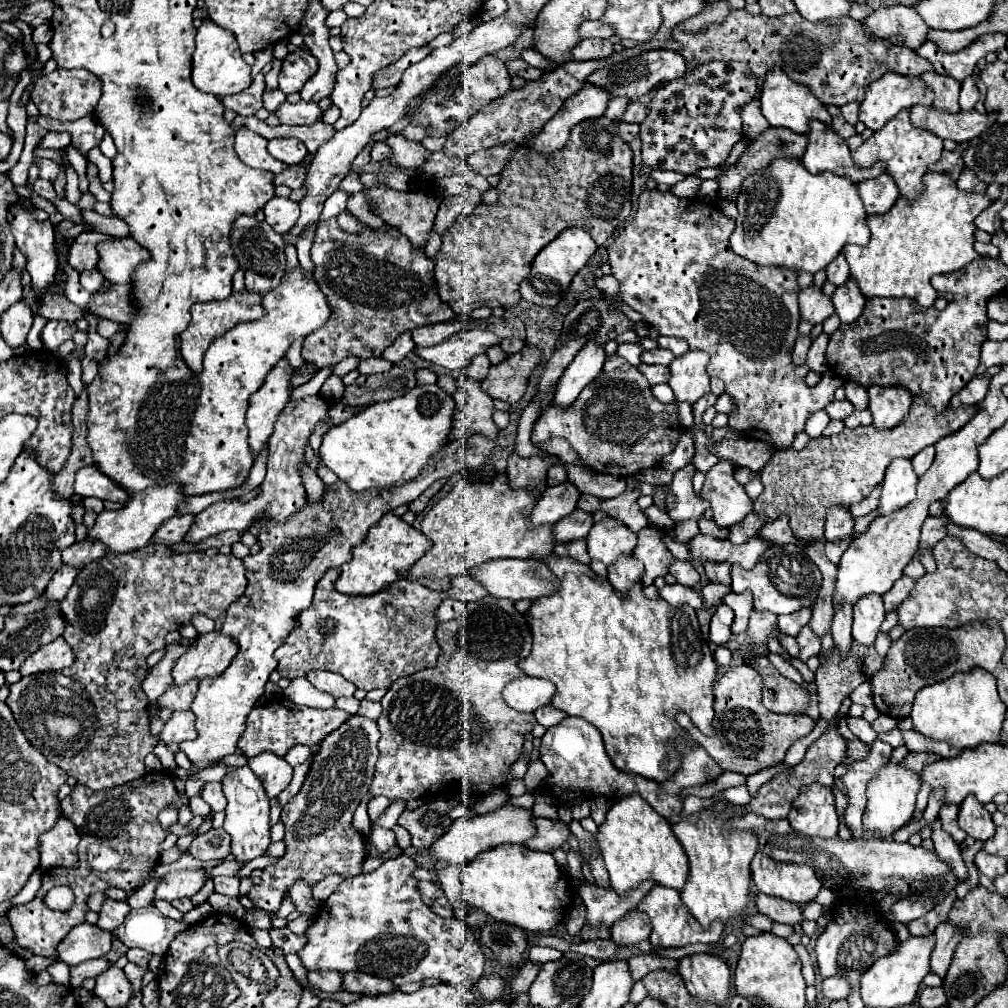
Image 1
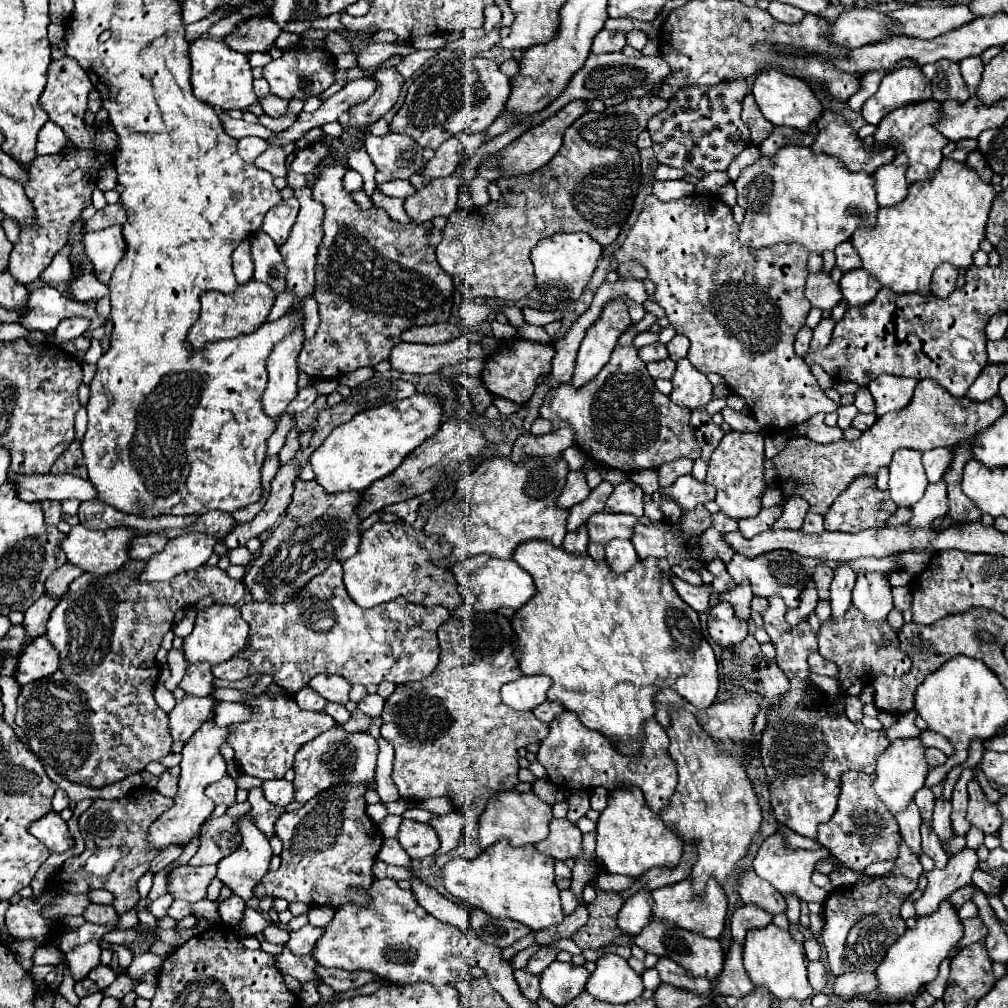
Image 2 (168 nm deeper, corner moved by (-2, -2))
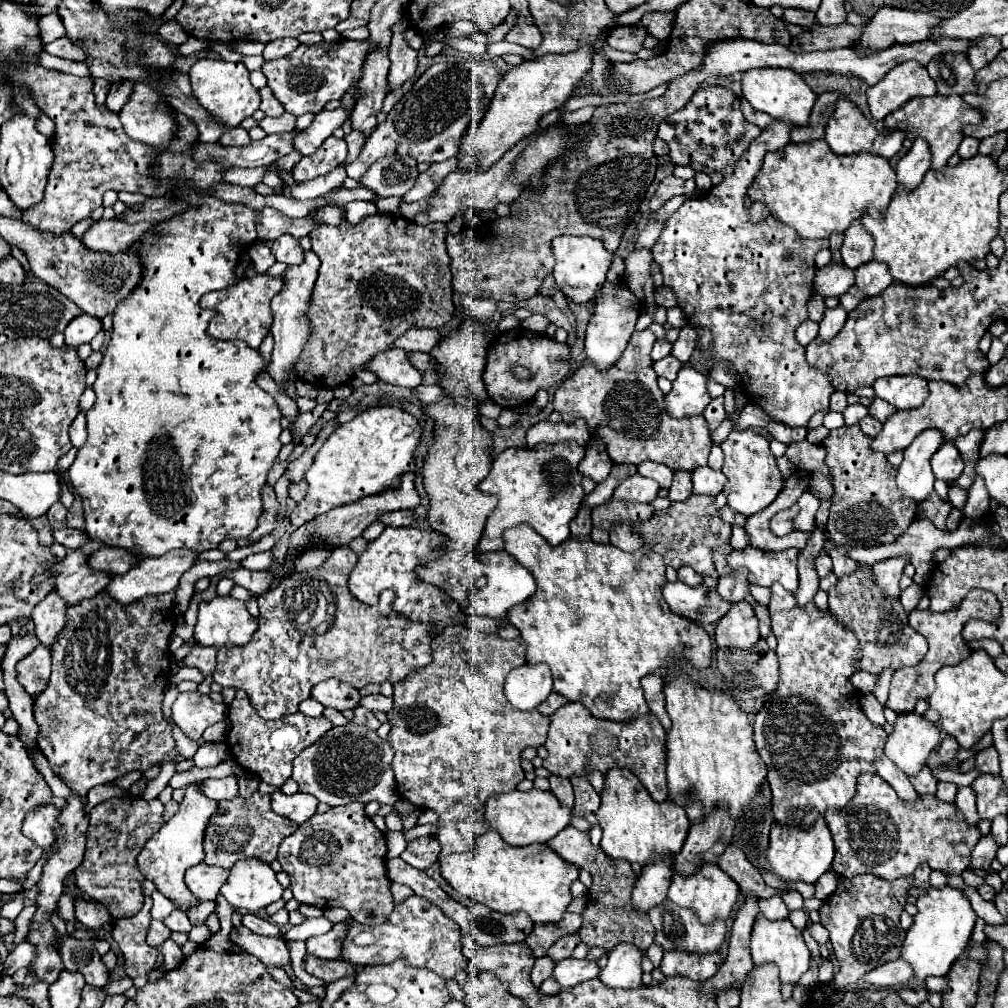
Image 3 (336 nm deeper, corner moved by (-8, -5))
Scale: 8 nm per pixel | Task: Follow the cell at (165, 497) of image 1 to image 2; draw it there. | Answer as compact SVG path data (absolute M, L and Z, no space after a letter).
M82 524L74 526L66 540L60 544L70 564L78 566L82 572L90 572L96 576L106 576L122 568L128 560L128 540L132 540L132 528L108 528L108 530L88 530Z

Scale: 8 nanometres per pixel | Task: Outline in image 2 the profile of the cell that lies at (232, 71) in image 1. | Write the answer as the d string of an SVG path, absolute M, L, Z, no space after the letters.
M198 38L190 44L190 62L190 84L198 100L204 100L206 104L220 110L244 110L246 106L256 102L256 94L252 88L252 68L246 54L230 50L222 40Z

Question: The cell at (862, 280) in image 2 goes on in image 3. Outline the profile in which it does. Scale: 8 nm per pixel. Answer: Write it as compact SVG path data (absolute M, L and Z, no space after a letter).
M870 261L864 263L862 267L856 269L856 287L866 293L868 297L876 297L880 295L894 279L888 273L886 263L878 263L878 261Z

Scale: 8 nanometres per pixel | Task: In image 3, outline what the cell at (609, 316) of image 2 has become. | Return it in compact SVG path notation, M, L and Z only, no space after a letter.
M606 281L594 301L596 301L596 309L594 309L594 315L590 317L590 323L588 323L588 329L586 329L584 353L586 353L586 359L590 363L594 363L596 369L606 371L624 353L628 339L634 333L636 319L642 311L642 303L628 291L628 287L622 281L620 283L608 283Z

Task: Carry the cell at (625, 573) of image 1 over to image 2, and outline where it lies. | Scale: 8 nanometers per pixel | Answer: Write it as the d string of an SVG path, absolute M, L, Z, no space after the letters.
M610 540L606 544L606 562L610 564L610 568L618 574L630 570L636 562L638 562L638 554L632 548L630 540Z

